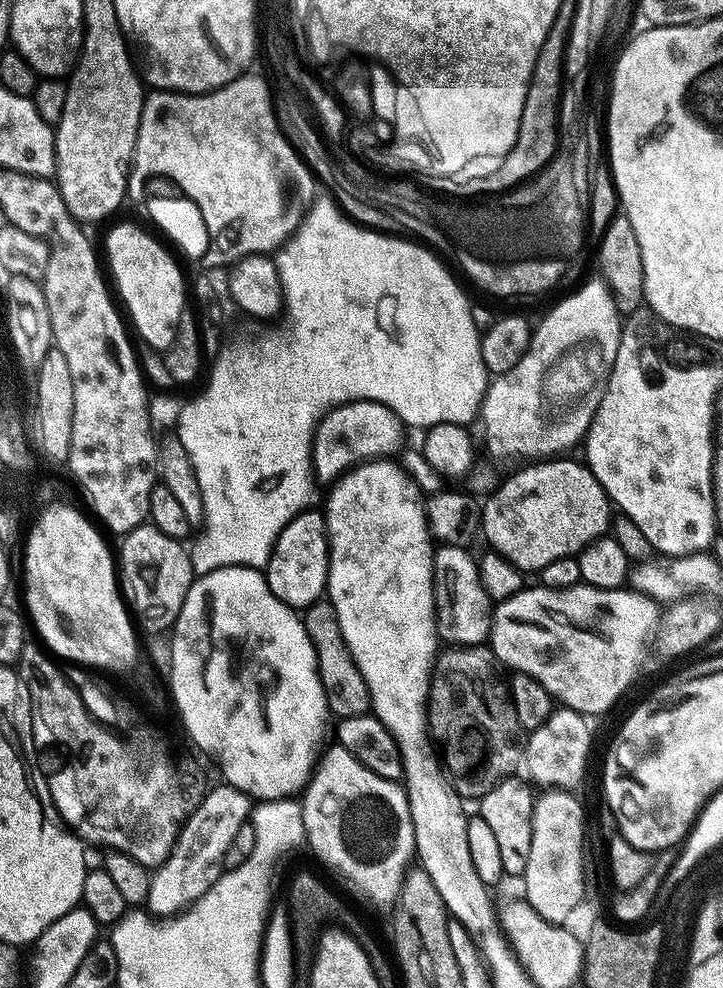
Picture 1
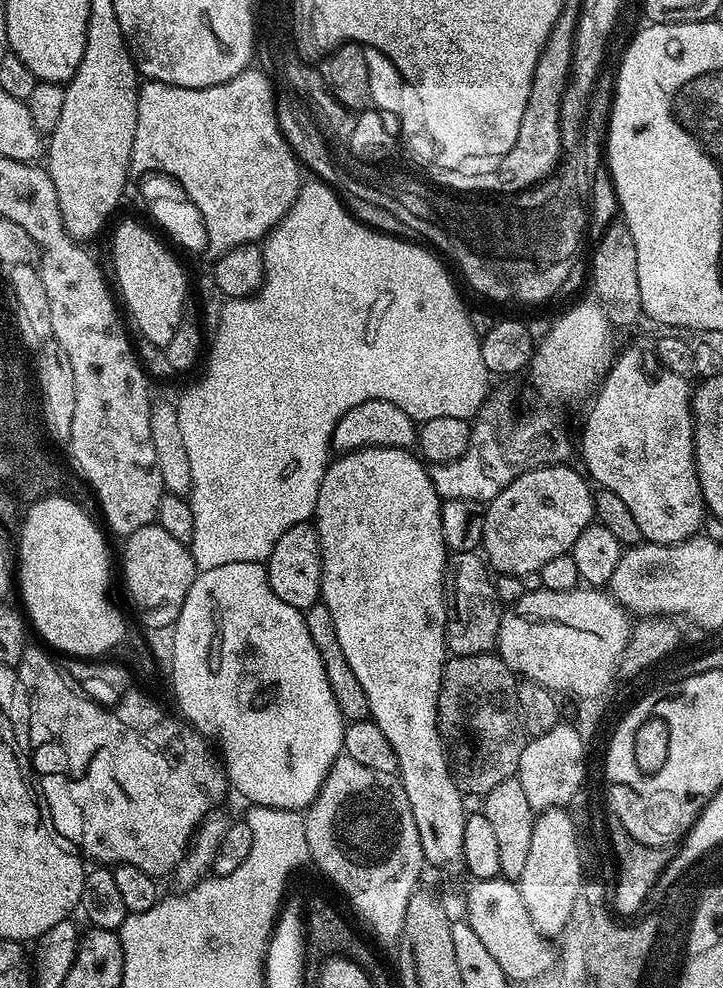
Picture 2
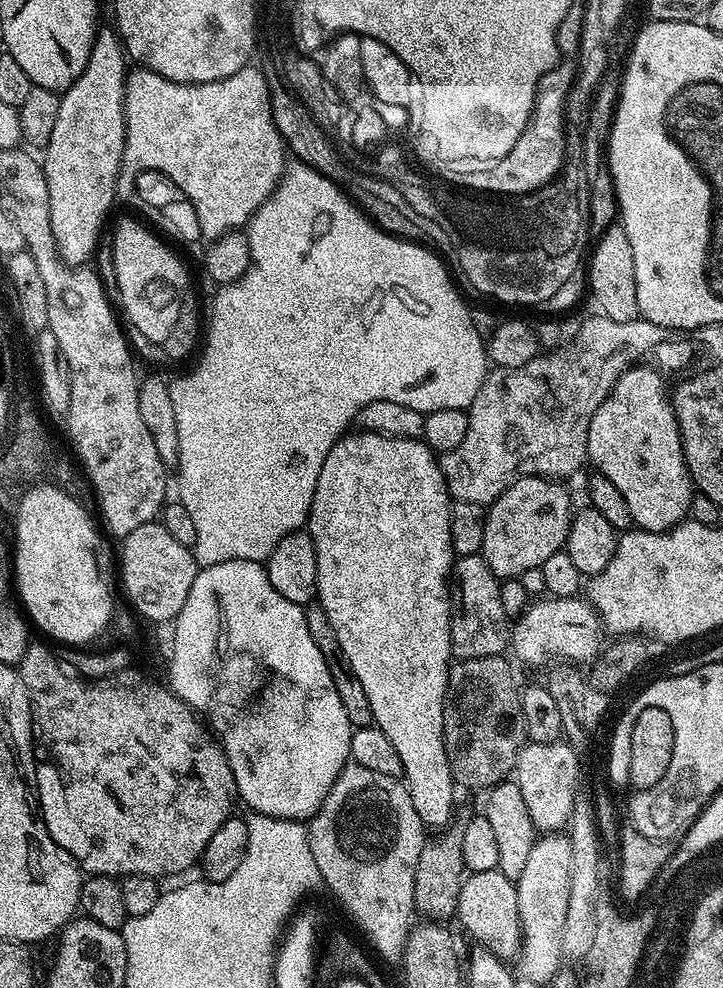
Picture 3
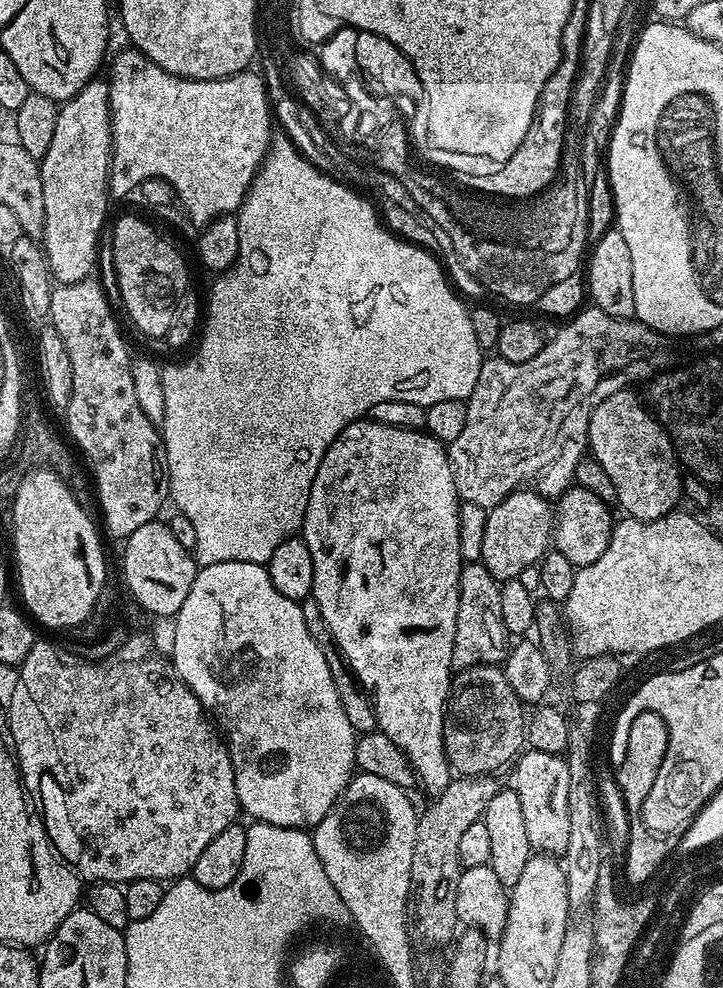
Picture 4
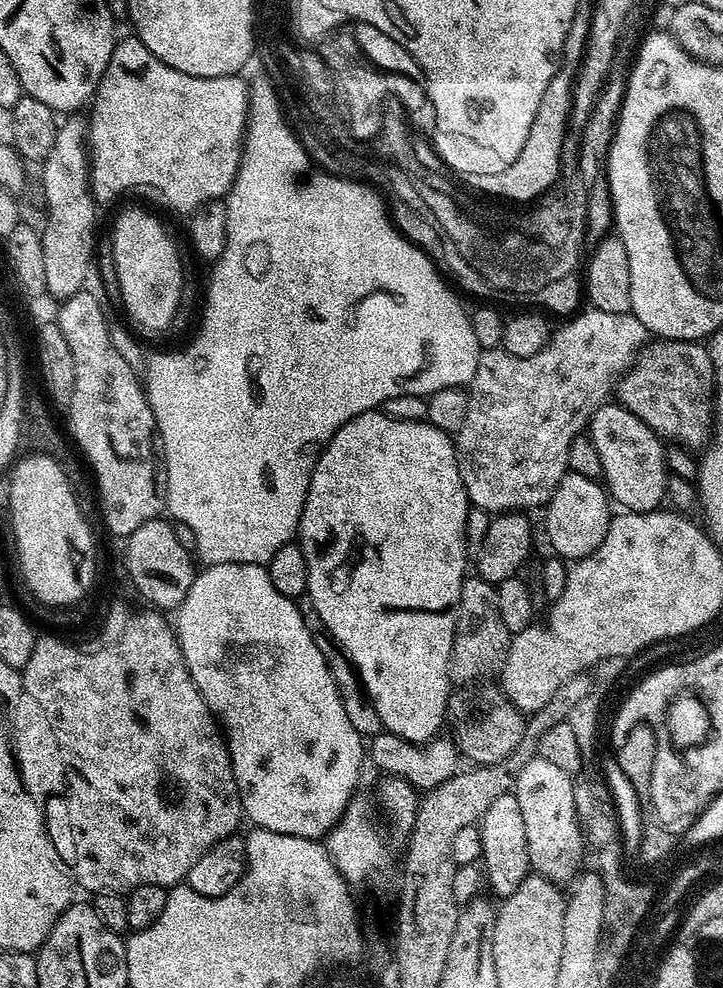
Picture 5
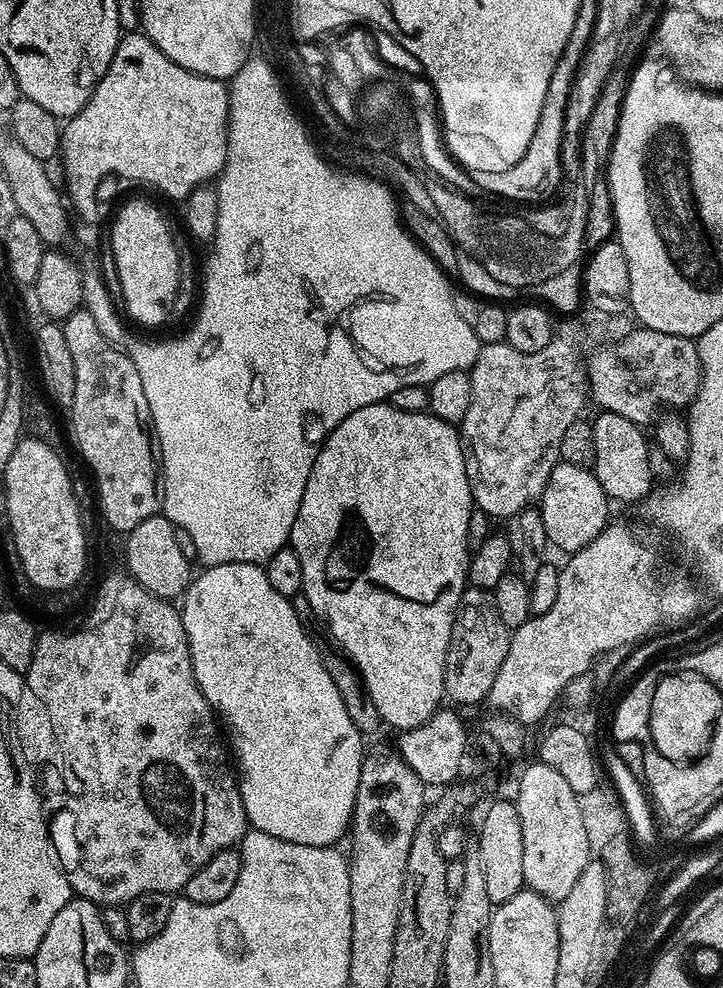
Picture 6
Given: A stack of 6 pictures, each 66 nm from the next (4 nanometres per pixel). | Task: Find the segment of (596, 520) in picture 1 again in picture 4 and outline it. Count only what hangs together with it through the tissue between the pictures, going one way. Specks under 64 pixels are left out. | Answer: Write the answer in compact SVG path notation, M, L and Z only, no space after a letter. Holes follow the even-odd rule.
M521 490L511 492L498 506L488 509L486 518L486 531L484 541L482 541L482 554L479 563L490 570L490 574L498 581L514 580L521 574L526 566L539 565L545 552L549 551L550 545L554 540L554 508L550 503L549 497L540 495L539 492L531 490Z

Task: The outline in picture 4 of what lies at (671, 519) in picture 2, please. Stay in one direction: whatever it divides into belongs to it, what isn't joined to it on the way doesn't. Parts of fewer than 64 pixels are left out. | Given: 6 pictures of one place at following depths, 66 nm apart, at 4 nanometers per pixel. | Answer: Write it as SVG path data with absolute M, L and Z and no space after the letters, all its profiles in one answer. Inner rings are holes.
M631 387L610 394L590 418L588 447L591 459L597 460L614 482L616 504L624 507L635 520L657 520L681 503L681 465L668 432L650 411L649 405L632 393Z

